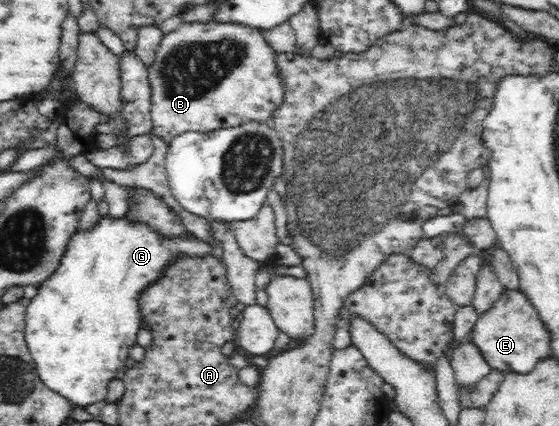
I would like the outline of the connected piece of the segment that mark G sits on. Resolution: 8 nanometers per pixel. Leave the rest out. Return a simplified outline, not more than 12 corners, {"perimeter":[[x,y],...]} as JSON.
{"perimeter":[[99,216],[25,310],[42,383],[88,407],[192,233]]}

